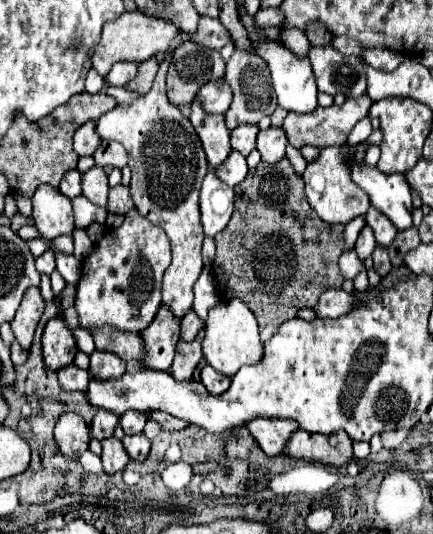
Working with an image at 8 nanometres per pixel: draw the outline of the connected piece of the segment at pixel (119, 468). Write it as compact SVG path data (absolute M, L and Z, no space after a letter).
M107 438L101 442L103 444L103 454L101 454L101 460L103 460L103 470L107 474L117 474L117 472L123 472L125 466L129 464L129 456L121 444L119 438Z

